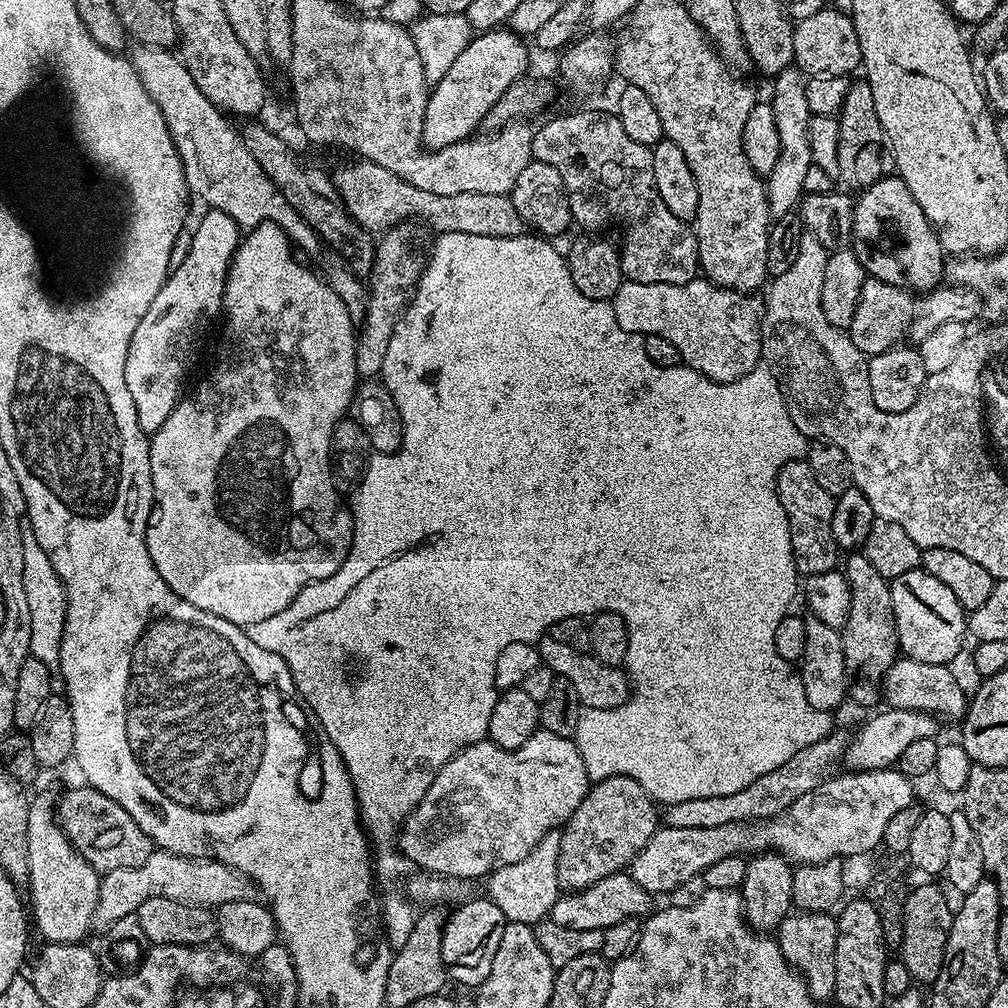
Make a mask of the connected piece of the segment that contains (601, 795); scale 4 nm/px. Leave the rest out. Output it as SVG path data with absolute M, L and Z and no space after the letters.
M615 776L614 778L606 778L605 780L597 780L588 789L588 796L578 806L578 810L574 810L574 814L563 831L560 832L560 849L558 850L558 882L561 889L568 892L579 892L582 888L594 886L594 882L602 882L602 878L610 878L610 874L625 871L631 865L633 858L642 851L646 846L646 842L655 834L658 827L658 812L656 816L657 801L649 796L646 790L642 790L642 786L634 778L626 778L625 776Z

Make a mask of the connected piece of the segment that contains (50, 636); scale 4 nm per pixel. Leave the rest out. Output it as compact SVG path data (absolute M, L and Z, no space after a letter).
M27 518L20 520L22 530L22 551L25 561L24 588L30 605L30 655L38 658L38 662L46 662L46 666L56 670L60 667L60 643L64 633L66 618L66 594L59 574L50 566L50 558L46 558L46 550L38 546L38 538L34 538L34 530Z

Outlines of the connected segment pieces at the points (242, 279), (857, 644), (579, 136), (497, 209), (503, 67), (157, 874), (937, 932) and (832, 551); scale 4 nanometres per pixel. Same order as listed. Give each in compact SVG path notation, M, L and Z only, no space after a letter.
M259 224L241 239L232 256L232 265L228 268L228 277L224 283L224 337L220 340L216 365L197 382L192 393L189 391L174 406L170 418L162 422L159 430L151 433L148 445L154 519L146 530L146 546L150 550L150 562L154 562L154 570L158 570L158 574L162 574L162 582L166 582L166 586L170 586L170 590L174 590L178 598L186 598L190 606L198 606L198 610L206 610L210 614L218 614L218 618L226 618L226 622L234 622L245 630L286 610L286 606L290 606L290 602L298 598L302 589L313 584L315 580L330 578L330 574L340 569L342 562L347 559L352 545L352 513L345 497L344 500L340 497L340 492L336 489L337 481L334 479L332 431L339 420L345 419L347 412L344 411L347 408L349 411L354 404L358 387L358 332L350 322L350 314L346 314L346 306L342 306L342 298L334 294L328 281L315 271L312 273L306 265L299 264L292 257L292 252L294 253L292 241L277 224Z
M852 554L842 564L844 577L850 582L850 618L840 633L844 643L846 673L850 676L850 700L862 707L880 704L882 700L882 681L892 661L897 659L900 643L894 622L892 605L892 585L863 554Z
M611 111L608 112L568 112L565 116L556 116L553 120L548 120L539 129L538 127L532 133L532 154L533 157L542 162L546 162L550 166L554 166L554 170L558 170L558 175L562 177L562 186L568 195L570 202L570 210L572 211L573 221L577 225L581 224L581 229L587 230L592 234L600 234L605 230L607 224L620 224L620 228L624 231L624 241L619 241L620 249L620 265L622 266L622 274L625 280L633 280L634 282L642 282L643 284L685 284L691 280L697 279L700 272L700 259L698 258L698 242L696 241L696 233L685 221L674 218L674 214L670 214L670 209L666 206L666 202L662 202L662 194L658 194L658 186L654 182L654 158L652 157L652 148L642 142L634 142L634 138L626 135L626 130L622 130L622 122Z
M363 158L337 166L331 173L335 188L351 214L363 228L380 234L398 224L418 218L434 234L466 233L482 237L516 237L526 230L524 219L515 210L509 195L482 194L481 191L460 191L458 194L440 195L410 186L404 179L384 166Z
M508 28L492 29L473 37L429 91L421 140L427 151L454 145L475 133L476 126L478 128L483 123L485 114L497 104L498 98L527 73L528 50L525 44Z
M154 850L150 854L150 858L146 858L146 862L142 862L142 866L130 866L126 870L110 870L101 875L98 906L94 917L95 927L100 930L109 928L114 922L118 922L118 918L126 918L136 913L138 906L142 906L142 902L146 902L146 898L155 896L174 898L174 902L186 902L215 910L226 902L256 900L258 889L250 877L242 875L237 868L231 868L217 860L197 860L194 856L179 856L173 852Z
M939 883L920 884L913 892L911 889L905 895L902 942L898 949L898 958L904 963L906 970L910 970L913 981L928 986L938 978L942 962L946 958L946 938L950 938L952 913L950 906L946 906L946 898Z
M807 459L791 460L782 466L774 485L774 491L786 510L790 522L790 542L796 559L796 571L807 578L814 574L831 572L837 567L838 549L834 542L834 506L836 501L831 494L818 486L818 481Z

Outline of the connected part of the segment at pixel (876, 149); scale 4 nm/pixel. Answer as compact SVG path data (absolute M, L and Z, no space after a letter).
M849 83L848 93L838 113L839 179L845 180L849 184L847 187L855 190L869 188L880 177L889 175L894 164L882 122L878 122L878 110L874 110L874 94L870 94L868 83L859 83Z

